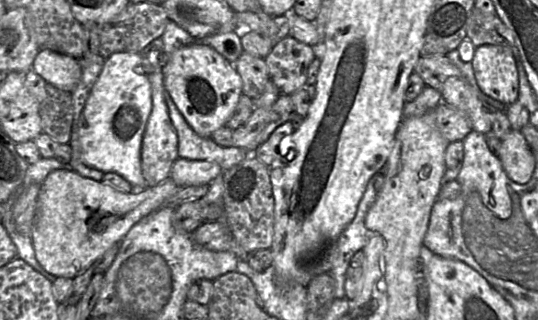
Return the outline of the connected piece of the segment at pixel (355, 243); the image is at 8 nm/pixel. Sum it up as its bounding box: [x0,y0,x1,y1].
[329,174,377,299]

